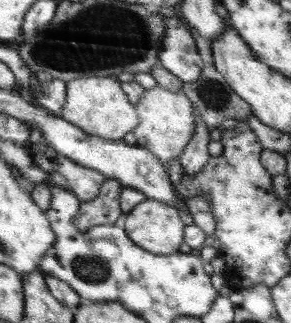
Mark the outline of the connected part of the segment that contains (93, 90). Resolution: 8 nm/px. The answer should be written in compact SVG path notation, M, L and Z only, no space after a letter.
M79 77L66 82L66 102L59 115L91 136L123 139L140 121L136 106L128 100L120 81L114 77Z

